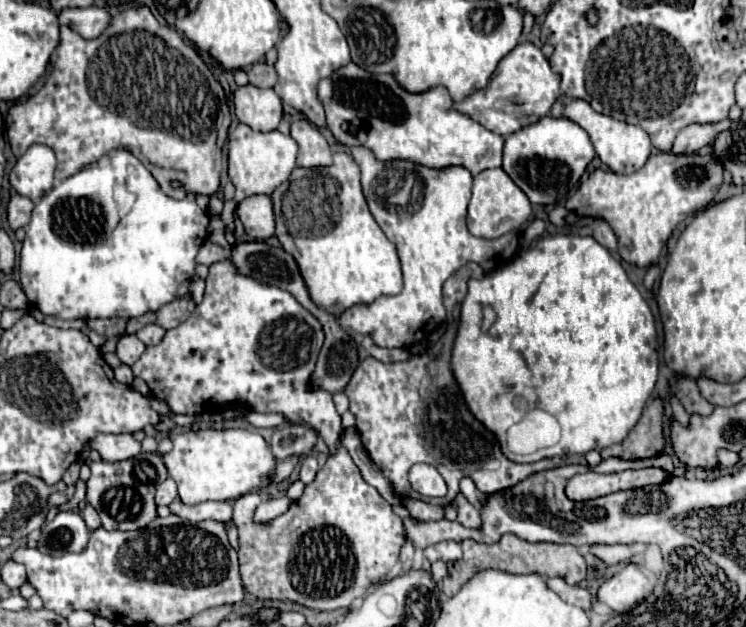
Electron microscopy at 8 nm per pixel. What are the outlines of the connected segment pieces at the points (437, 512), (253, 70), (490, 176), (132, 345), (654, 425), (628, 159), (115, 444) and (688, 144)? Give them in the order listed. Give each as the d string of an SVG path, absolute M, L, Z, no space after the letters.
M412 498L404 500L404 504L410 510L411 516L418 521L436 521L444 517L444 508L442 506L430 506L430 504L412 500Z
M264 62L246 68L246 74L250 78L250 84L254 84L258 88L272 88L276 84L276 80L278 80L276 70L272 66L264 64Z
M502 168L484 170L474 178L472 200L468 206L468 230L472 236L488 240L500 238L510 230L518 230L522 224L526 224L530 214L532 214L530 200L526 198L526 194L522 194L522 190L510 180L510 176Z
M124 334L124 336L120 338L120 342L118 342L116 354L118 354L118 358L122 360L122 364L134 366L136 360L142 356L144 350L146 350L146 346L138 340L136 334Z
M650 400L642 412L638 424L630 430L630 434L610 448L604 448L602 458L622 458L622 460L638 460L652 458L662 452L662 402Z
M570 100L566 102L564 106L564 116L572 122L576 122L582 130L588 132L592 144L594 144L594 150L598 154L598 158L616 174L632 174L636 170L640 170L648 156L650 156L650 150L652 150L652 144L650 144L650 138L648 134L634 126L634 124L626 124L626 122L618 122L618 120L612 120L610 116L604 116L604 114L598 114L592 110L592 106L584 100Z
M98 434L98 438L90 440L90 446L96 448L106 462L128 460L142 452L142 444L132 434Z
M722 120L716 124L692 124L692 128L682 128L672 146L672 154L694 154L714 142L716 134L730 128L730 120Z

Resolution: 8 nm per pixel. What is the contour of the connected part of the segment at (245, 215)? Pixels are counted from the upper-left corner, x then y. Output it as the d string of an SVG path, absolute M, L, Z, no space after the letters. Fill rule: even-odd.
M250 196L238 202L238 218L252 240L268 240L274 236L274 214L270 196Z

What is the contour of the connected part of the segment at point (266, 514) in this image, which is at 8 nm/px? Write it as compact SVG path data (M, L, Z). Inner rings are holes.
M288 496L268 498L268 500L264 500L264 502L256 508L256 512L254 512L254 522L256 522L256 524L268 524L268 522L272 522L274 518L282 516L282 514L290 508L290 504L292 504L292 500L290 500Z

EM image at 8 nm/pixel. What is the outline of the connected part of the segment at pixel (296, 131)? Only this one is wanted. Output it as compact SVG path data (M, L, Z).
M294 120L292 128L290 128L290 136L300 146L298 166L316 168L316 166L330 166L332 164L330 146L314 124L310 124L308 120Z

